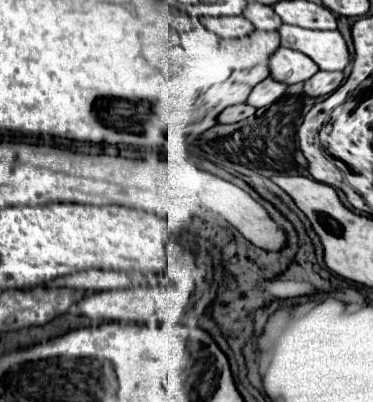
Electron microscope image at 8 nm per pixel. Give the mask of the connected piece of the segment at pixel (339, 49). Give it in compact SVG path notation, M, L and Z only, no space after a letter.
M284 24L278 34L282 36L282 46L284 48L298 48L300 52L306 52L308 56L314 56L318 64L322 64L322 70L346 70L352 64L352 40L348 34L340 30L308 30L300 26L290 26Z

